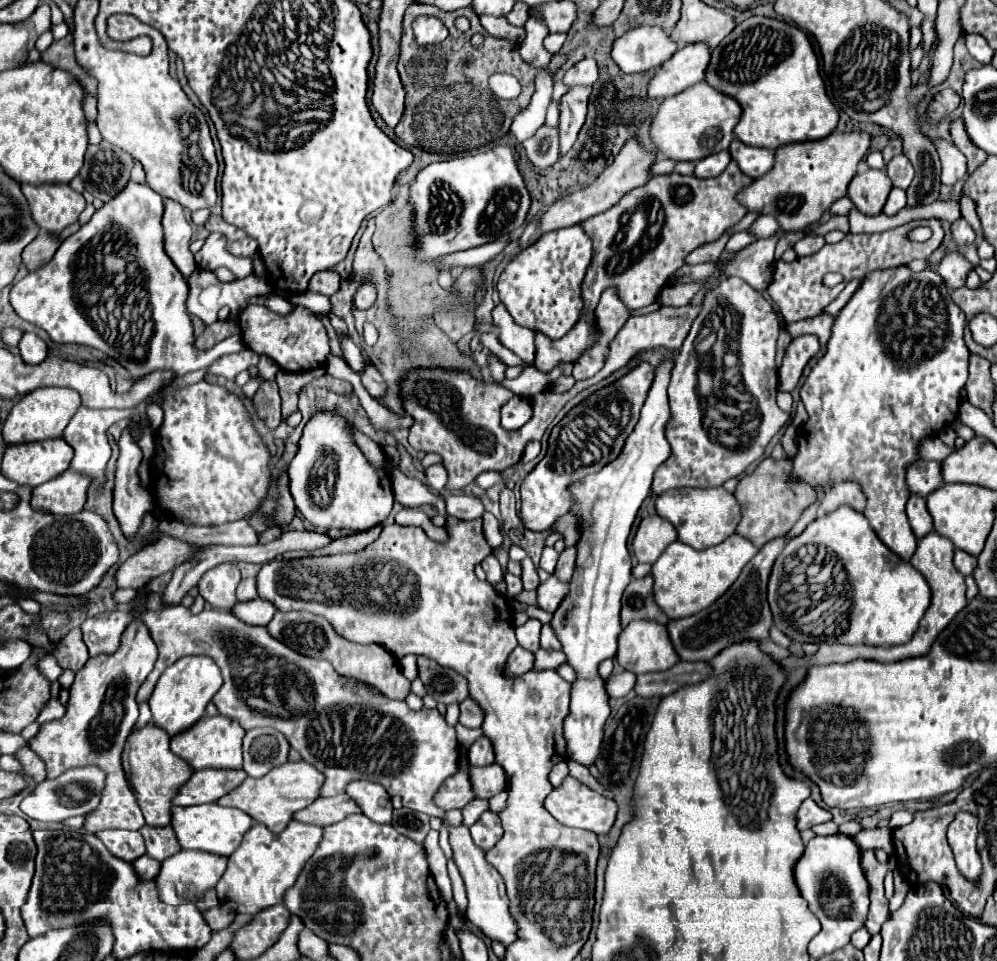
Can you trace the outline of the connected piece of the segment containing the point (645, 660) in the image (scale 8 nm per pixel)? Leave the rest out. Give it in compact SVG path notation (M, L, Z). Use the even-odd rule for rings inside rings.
M632 621L618 637L616 661L636 675L666 671L678 661L664 625Z

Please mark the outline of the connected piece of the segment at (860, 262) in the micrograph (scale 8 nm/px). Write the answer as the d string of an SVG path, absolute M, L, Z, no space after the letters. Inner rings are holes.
M920 219L920 221L910 221L906 225L882 231L882 233L848 233L842 241L838 243L826 243L818 253L808 255L808 257L798 257L792 263L784 263L784 261L776 261L774 265L774 277L772 283L768 287L768 293L772 297L772 301L778 305L782 317L786 319L786 323L792 321L800 321L806 317L816 317L820 315L836 297L838 293L846 287L848 281L852 279L862 279L868 271L880 269L880 267L898 267L902 263L910 263L914 259L926 259L930 257L942 243L944 231L938 219ZM916 227L930 227L932 229L932 237L924 243L912 241L908 237L908 233ZM826 273L842 273L844 275L844 283L836 285L836 287L826 287L822 277Z

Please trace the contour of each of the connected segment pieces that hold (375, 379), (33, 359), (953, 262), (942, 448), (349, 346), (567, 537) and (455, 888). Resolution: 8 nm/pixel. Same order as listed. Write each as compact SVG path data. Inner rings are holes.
M366 365L364 371L360 373L360 379L362 379L362 385L366 387L366 391L368 391L372 397L380 397L380 395L384 395L386 385L384 385L384 381L382 381L382 377L380 377L380 373L378 373L376 367Z
M24 333L18 349L20 349L22 359L24 359L26 363L32 363L32 365L42 363L42 361L46 359L46 355L48 355L48 345L46 345L46 341L44 341L42 337L38 337L36 333Z
M950 253L942 259L942 263L938 265L938 273L942 275L944 283L954 291L954 289L960 289L964 287L964 281L966 281L966 273L974 269L962 255L958 253Z
M928 437L920 443L918 453L920 453L922 459L926 459L926 457L946 457L948 453L952 453L952 449L946 447L938 437Z
M342 335L340 337L340 347L342 347L342 357L344 361L354 369L354 371L362 371L362 367L366 365L366 359L360 353L360 347L354 345L354 341L350 339L350 335Z
M570 513L562 515L562 517L552 525L552 529L550 529L550 531L560 533L560 535L562 535L562 539L566 541L566 545L576 545L576 541L578 541L576 517L574 517L574 515L570 515Z
M448 861L448 875L450 875L450 881L452 881L452 893L454 893L454 901L458 903L460 911L464 913L466 907L468 907L468 899L466 899L466 889L464 889L464 881L458 873L458 867L454 861Z

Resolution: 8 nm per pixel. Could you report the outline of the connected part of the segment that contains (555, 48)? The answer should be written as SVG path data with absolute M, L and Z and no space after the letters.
M556 33L556 34L548 34L548 37L544 39L544 46L547 51L552 54L559 52L561 47L566 41L567 34L564 33Z

